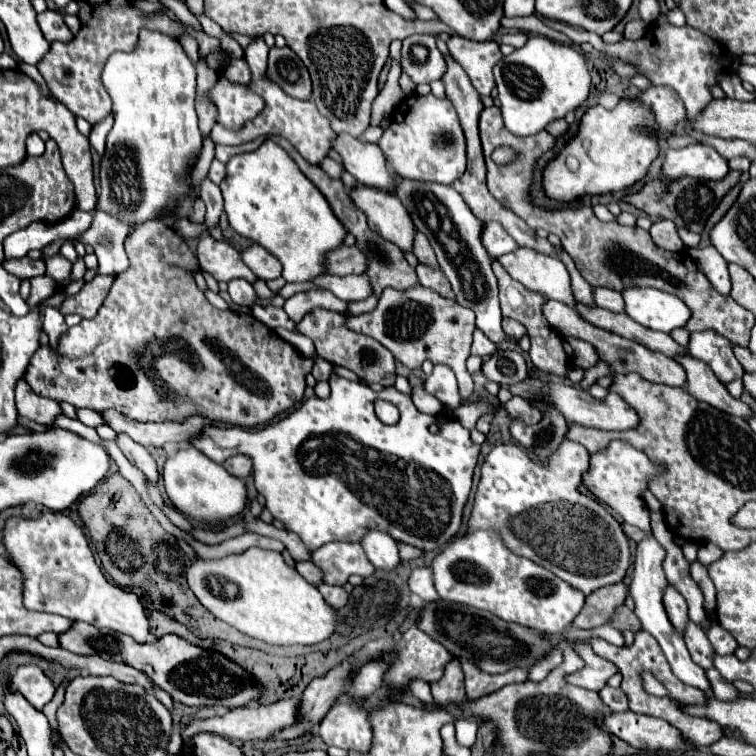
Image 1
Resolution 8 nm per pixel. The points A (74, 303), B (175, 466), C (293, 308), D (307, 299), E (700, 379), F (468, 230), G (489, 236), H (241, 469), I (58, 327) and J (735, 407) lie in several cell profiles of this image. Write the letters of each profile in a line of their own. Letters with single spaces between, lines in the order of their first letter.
A
B
C D
E J
F
G
H
I

